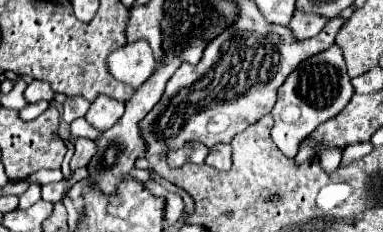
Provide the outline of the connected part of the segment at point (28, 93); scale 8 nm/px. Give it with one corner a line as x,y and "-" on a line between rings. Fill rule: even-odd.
33,81
31,85
27,85
27,89
25,89
25,99
29,101
29,103
37,103
37,101
53,101
53,97
55,97
55,93
53,93
53,89
49,87
49,83
45,83
45,81

